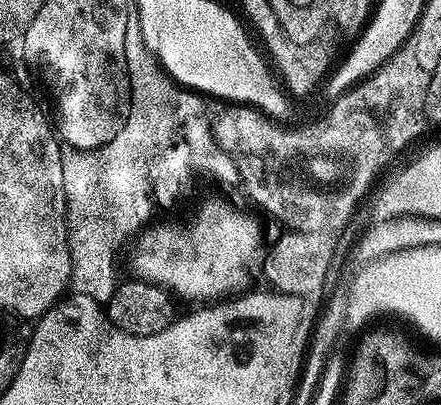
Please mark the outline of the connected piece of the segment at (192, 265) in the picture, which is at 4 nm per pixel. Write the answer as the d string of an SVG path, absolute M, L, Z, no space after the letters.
M214 199L211 203L204 204L191 217L190 223L162 223L159 227L152 226L147 226L133 240L134 256L130 259L130 267L134 270L132 275L135 280L163 287L179 300L218 301L245 288L242 286L250 279L250 262L257 257L258 246L262 243L262 227L248 212L241 211L222 199Z

